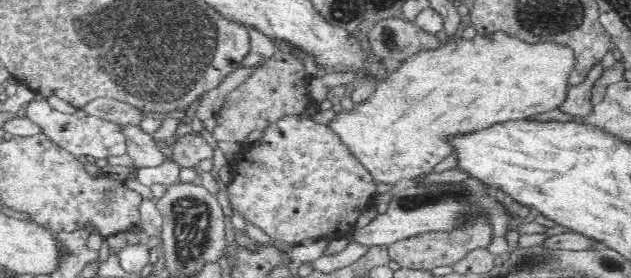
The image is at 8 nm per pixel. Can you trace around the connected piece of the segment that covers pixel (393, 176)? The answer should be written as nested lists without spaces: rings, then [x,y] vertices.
[[[498,27],[479,29],[468,38],[462,35],[450,39],[441,36],[436,46],[422,49],[407,56],[398,66],[398,69],[389,75],[387,80],[377,85],[376,90],[369,96],[368,100],[354,106],[350,112],[341,112],[330,124],[337,131],[337,134],[352,148],[356,157],[368,167],[368,170],[370,170],[370,173],[378,183],[390,183],[395,186],[401,182],[410,181],[411,178],[422,174],[421,172],[429,171],[443,158],[450,155],[450,149],[442,143],[442,140],[439,140],[439,133],[454,132],[455,130],[466,132],[467,129],[480,128],[480,126],[486,126],[495,120],[514,120],[516,117],[534,116],[562,106],[566,102],[568,88],[571,87],[571,79],[576,66],[578,66],[578,57],[576,57],[574,47],[568,43],[550,38],[522,39],[522,37],[514,35],[514,33]]]

